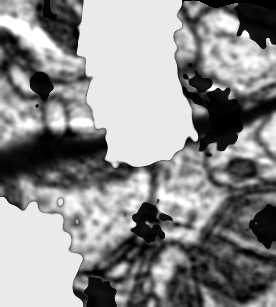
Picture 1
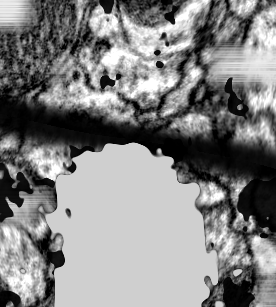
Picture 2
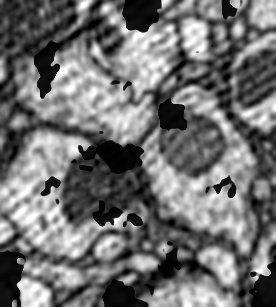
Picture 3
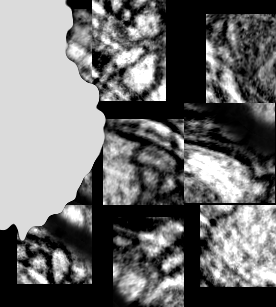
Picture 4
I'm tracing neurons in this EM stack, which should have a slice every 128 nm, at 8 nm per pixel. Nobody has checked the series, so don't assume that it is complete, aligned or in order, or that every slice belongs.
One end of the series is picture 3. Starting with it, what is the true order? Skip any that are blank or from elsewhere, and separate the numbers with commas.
3, 1, 2, 4

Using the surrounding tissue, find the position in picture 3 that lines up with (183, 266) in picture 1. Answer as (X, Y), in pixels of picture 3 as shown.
(6, 67)

